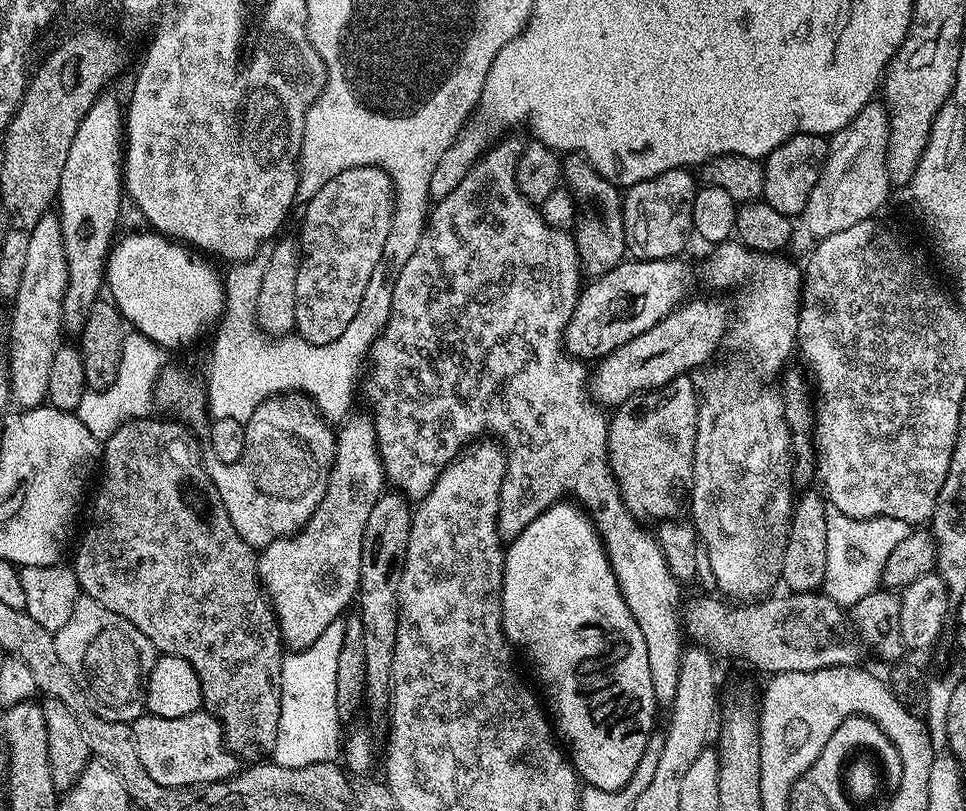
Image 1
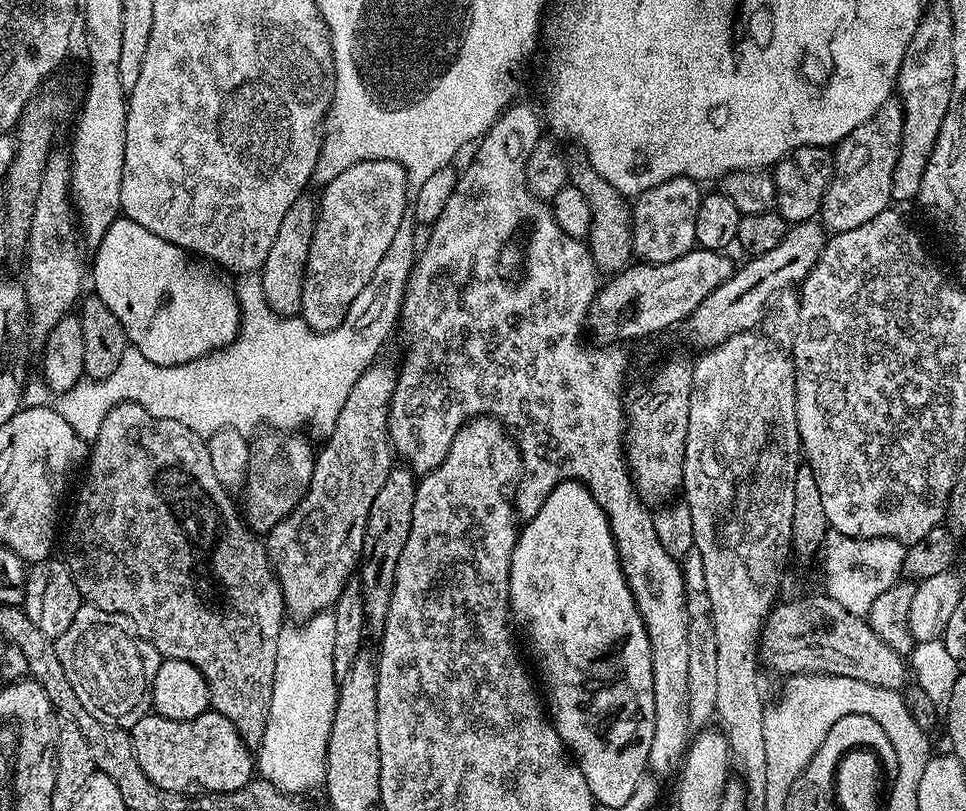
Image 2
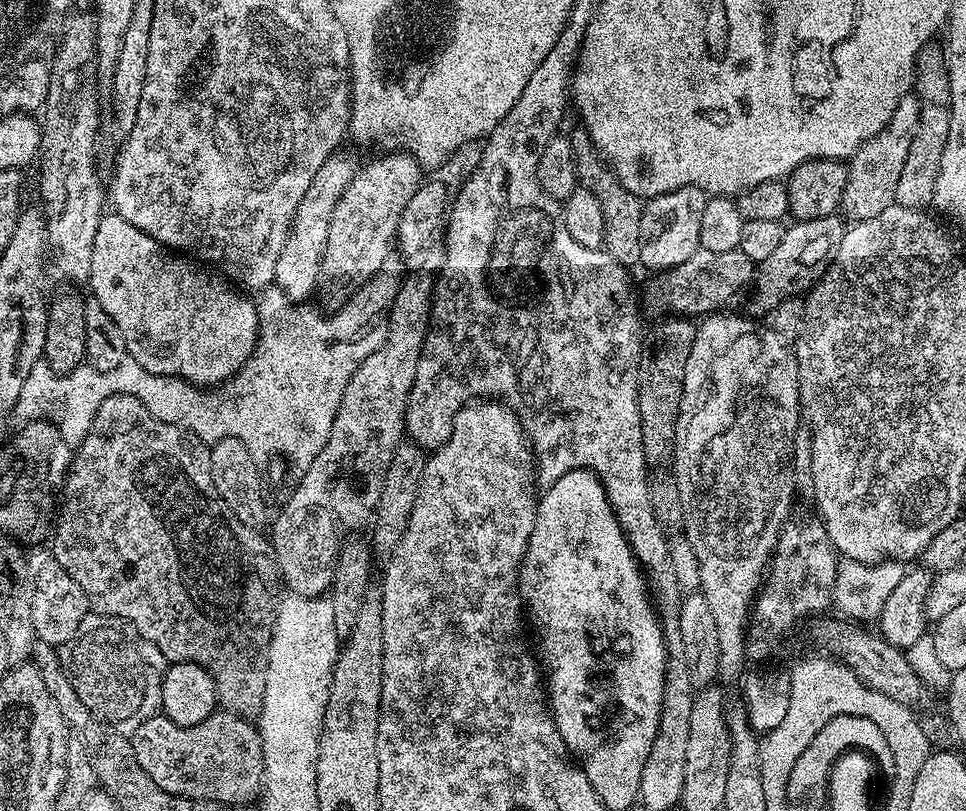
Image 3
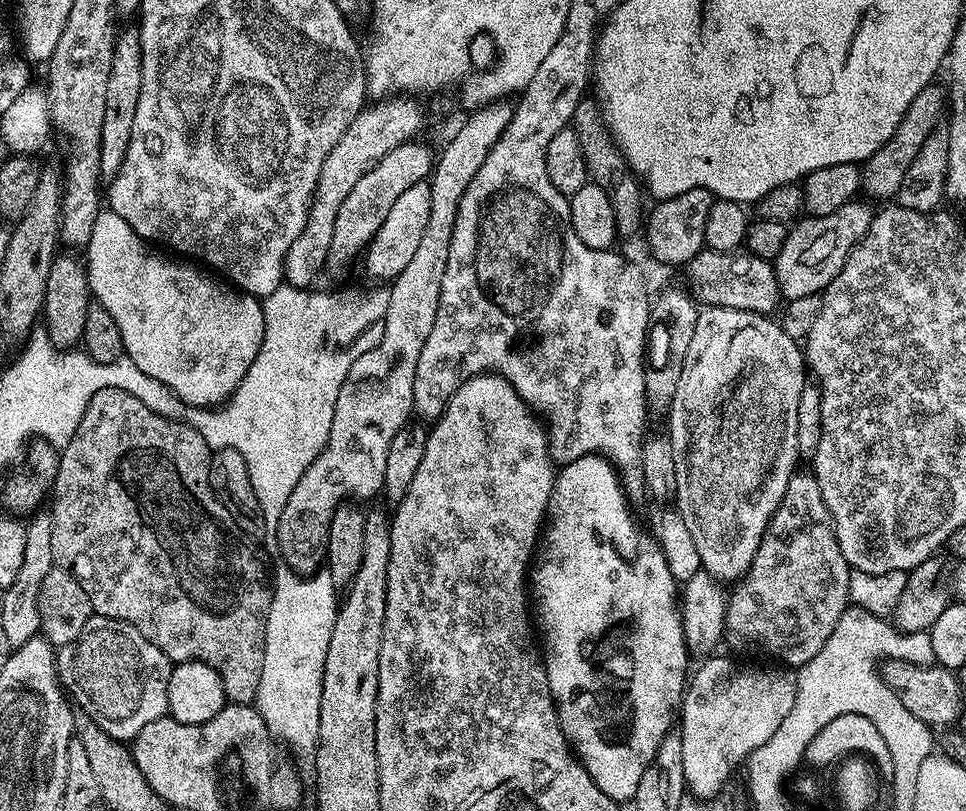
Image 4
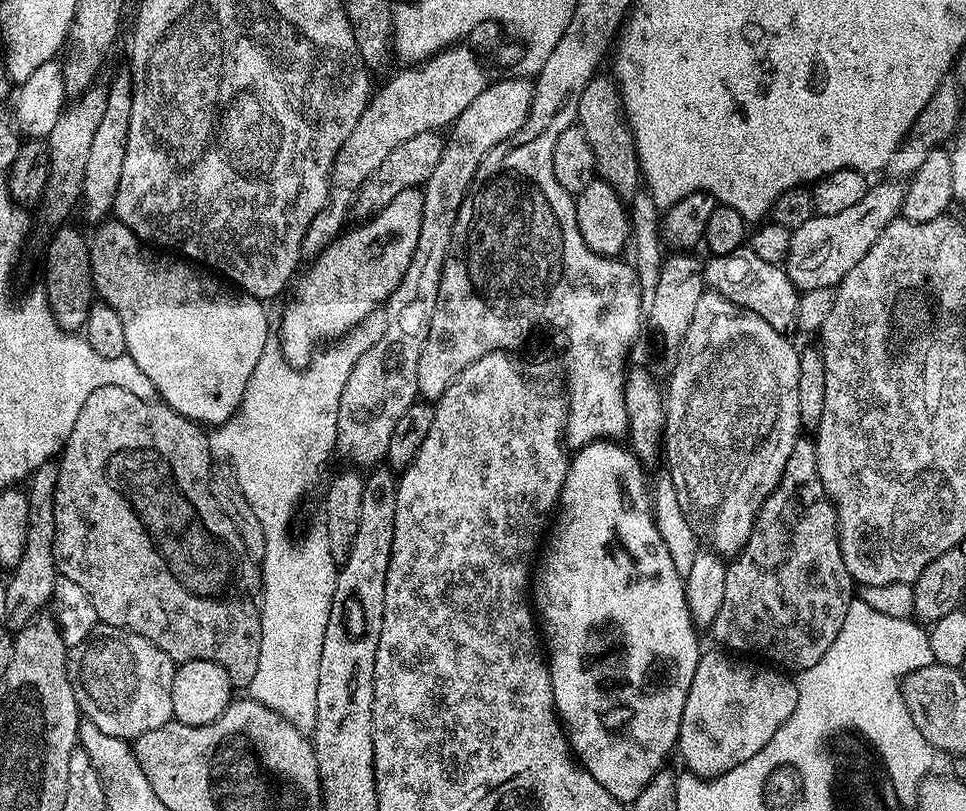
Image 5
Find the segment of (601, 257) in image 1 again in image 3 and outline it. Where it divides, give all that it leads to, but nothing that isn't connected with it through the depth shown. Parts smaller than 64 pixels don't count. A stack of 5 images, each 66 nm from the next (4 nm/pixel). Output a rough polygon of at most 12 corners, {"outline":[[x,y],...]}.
{"outline":[[567,133],[577,181],[602,206],[604,248],[628,262],[644,213],[590,134]]}

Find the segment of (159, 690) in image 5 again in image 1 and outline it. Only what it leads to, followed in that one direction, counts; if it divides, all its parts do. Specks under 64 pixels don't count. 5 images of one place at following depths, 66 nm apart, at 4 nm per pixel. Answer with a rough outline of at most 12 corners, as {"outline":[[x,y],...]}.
{"outline":[[81,594],[54,635],[94,714],[145,715],[158,653],[138,626]]}

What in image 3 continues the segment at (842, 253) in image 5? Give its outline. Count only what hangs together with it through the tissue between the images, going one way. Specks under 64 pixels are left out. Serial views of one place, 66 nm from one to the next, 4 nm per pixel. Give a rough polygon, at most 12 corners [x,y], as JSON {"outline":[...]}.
{"outline":[[836,214],[789,223],[747,311],[811,292],[844,237]]}

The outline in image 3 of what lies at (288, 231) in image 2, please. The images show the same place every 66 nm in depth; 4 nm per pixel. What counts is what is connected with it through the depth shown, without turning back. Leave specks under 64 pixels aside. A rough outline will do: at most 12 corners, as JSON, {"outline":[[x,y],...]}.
{"outline":[[334,154],[310,182],[274,266],[274,294],[308,304],[330,218],[358,163]]}

